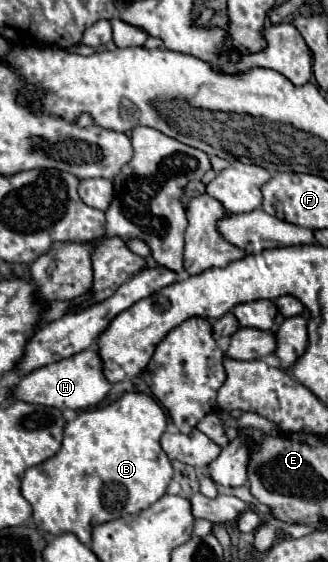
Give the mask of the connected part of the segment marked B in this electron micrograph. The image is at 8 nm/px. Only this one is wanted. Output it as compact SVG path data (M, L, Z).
M127 392L125 396L107 406L85 410L75 420L67 422L61 450L39 466L29 468L23 476L21 494L33 506L35 524L53 536L71 532L79 538L79 542L89 546L91 528L95 524L109 522L125 514L141 512L153 502L157 502L165 494L167 484L173 476L171 462L159 446L159 438L165 432L165 426L167 416L163 408L151 396L141 392Z

